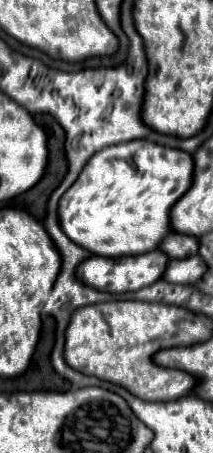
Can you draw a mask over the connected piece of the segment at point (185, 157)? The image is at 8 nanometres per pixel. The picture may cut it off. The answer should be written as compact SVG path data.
M132 140L96 152L74 186L60 200L62 230L72 242L98 256L136 256L152 252L172 232L170 210L190 190L192 154L150 140Z

